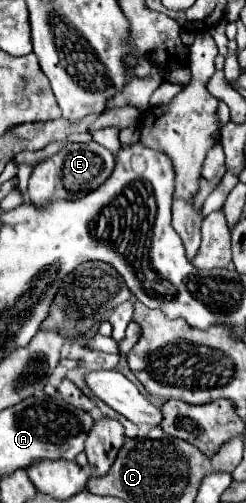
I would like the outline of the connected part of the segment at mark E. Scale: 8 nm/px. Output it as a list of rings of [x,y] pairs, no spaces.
[[[90,142],[90,144],[68,144],[56,156],[40,162],[34,166],[28,196],[36,208],[44,208],[50,200],[80,200],[98,186],[102,186],[114,172],[114,156],[104,146]]]

